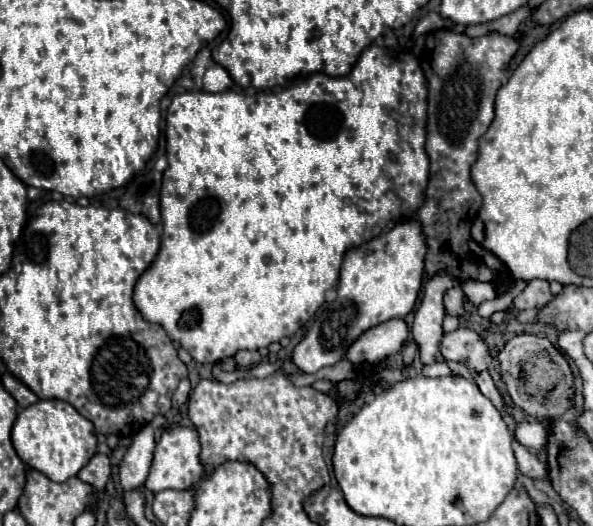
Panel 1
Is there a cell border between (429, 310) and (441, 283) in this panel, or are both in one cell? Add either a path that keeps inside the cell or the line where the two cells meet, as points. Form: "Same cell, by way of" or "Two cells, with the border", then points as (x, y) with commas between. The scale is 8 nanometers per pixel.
Same cell, by way of (427, 304)

